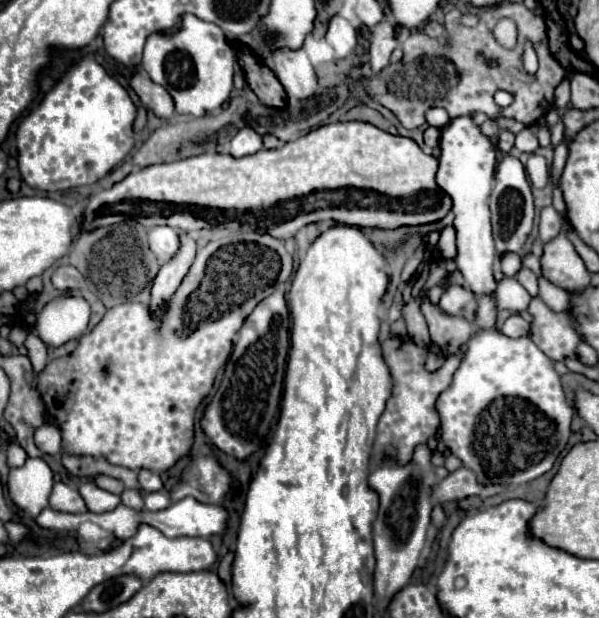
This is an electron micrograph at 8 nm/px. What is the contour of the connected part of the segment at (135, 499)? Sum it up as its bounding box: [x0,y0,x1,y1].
[120,488,144,510]

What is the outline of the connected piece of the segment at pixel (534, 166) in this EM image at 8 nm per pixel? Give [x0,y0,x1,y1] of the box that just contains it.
[526,154,548,188]

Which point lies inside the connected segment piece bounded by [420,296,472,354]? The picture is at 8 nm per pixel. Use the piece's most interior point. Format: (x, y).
(450, 331)

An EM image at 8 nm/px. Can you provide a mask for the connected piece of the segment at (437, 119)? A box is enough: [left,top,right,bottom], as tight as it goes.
[426,108,450,128]

